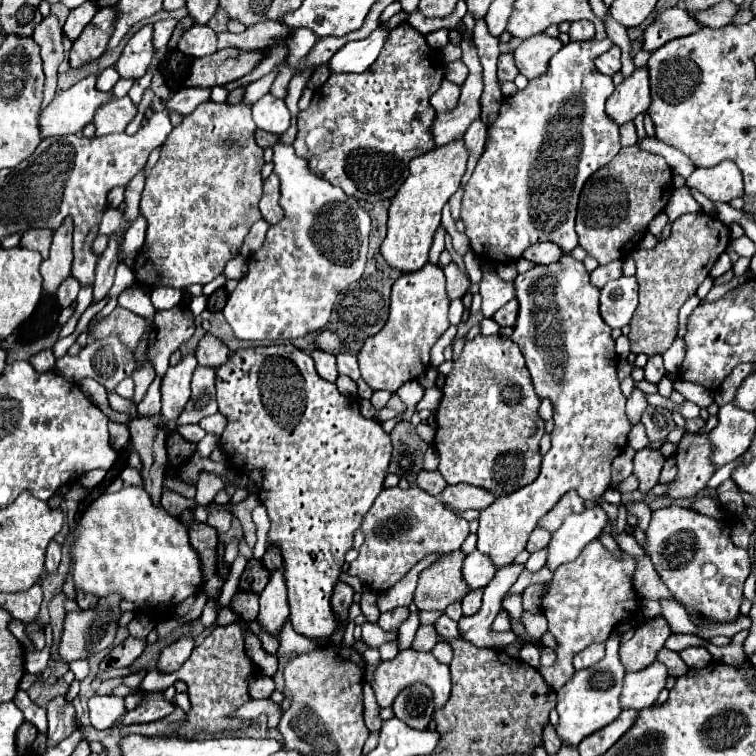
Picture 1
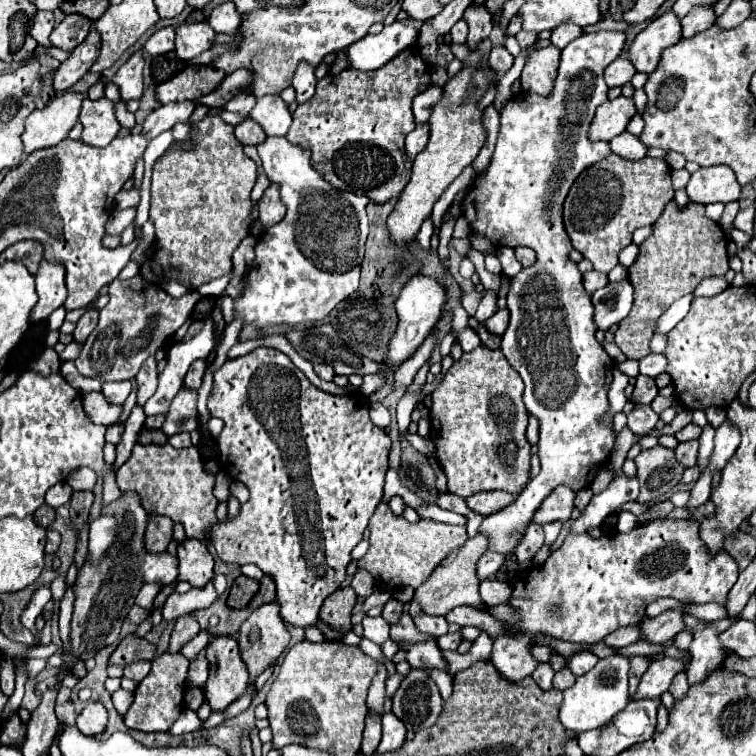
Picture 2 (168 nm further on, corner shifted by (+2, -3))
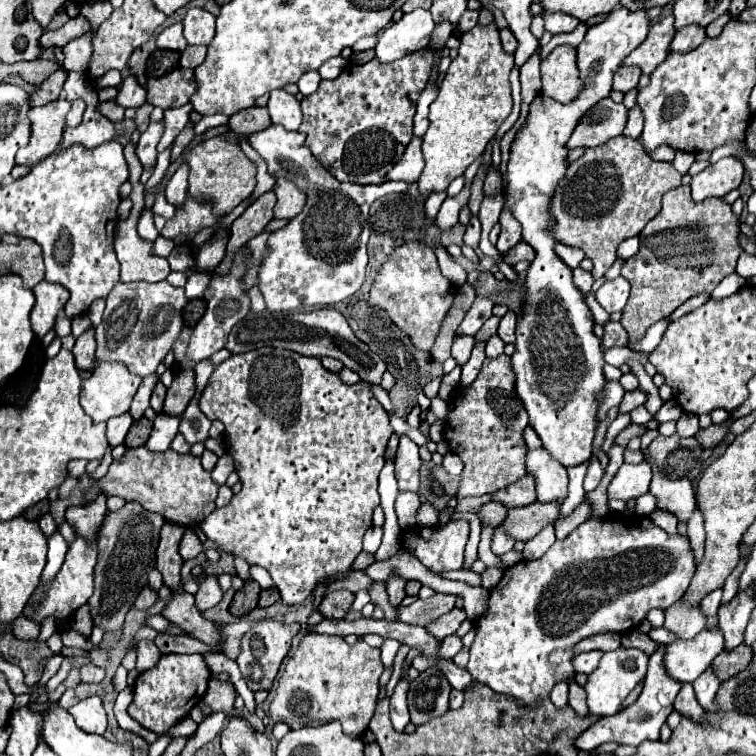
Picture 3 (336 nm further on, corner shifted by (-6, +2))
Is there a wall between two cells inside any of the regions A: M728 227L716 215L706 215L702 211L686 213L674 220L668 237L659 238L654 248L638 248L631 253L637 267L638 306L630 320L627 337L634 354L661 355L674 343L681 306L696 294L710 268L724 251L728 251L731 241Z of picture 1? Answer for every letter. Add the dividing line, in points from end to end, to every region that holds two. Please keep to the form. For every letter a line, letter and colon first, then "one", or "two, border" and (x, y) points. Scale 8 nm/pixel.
A: one

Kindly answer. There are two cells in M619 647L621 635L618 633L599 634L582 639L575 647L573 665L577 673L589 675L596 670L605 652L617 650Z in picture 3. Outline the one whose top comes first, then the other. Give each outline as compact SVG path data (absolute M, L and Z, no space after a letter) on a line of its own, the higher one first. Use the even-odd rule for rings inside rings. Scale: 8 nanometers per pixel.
M618 633L599 634L582 639L575 647L575 655L592 650L609 652L619 647L621 647L621 635Z
M592 650L575 655L573 665L575 666L577 673L589 675L594 672L604 654L605 652L600 650Z

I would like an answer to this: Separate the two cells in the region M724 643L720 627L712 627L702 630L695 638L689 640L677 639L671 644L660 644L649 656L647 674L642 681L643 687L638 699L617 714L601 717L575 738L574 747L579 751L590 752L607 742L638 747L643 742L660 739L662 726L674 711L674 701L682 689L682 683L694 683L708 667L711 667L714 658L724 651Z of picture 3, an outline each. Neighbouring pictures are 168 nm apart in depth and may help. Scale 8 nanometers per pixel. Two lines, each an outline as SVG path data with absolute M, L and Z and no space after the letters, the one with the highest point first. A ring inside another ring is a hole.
M720 627L702 630L695 638L667 644L664 663L671 678L694 683L724 651L725 639Z
M660 644L649 656L647 674L642 681L643 687L638 699L627 708L621 709L617 714L601 717L598 722L575 738L574 747L579 751L590 752L607 742L638 747L643 742L656 741L661 738L662 726L666 723L670 713L674 711L674 701L682 689L683 683L668 675L664 663L666 649L667 644Z

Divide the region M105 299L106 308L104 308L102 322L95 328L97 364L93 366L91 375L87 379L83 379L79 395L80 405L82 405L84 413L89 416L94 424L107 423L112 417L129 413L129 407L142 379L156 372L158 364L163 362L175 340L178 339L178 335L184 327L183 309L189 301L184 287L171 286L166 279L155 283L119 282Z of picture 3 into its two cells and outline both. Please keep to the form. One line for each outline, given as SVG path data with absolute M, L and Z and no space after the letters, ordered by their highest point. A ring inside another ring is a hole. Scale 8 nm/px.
M166 279L155 283L119 282L105 299L102 322L95 328L96 360L124 363L141 378L154 374L184 327L183 309L189 301L184 287L171 286Z
M97 361L91 370L91 375L83 379L79 395L80 405L94 424L107 423L112 417L129 413L129 407L142 379L141 376L132 374L124 363Z

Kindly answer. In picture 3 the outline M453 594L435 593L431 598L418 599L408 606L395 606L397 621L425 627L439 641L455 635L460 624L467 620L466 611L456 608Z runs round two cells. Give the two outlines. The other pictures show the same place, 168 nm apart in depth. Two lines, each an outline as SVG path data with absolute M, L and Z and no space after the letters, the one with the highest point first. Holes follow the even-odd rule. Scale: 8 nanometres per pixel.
M435 593L431 598L418 599L408 606L395 606L397 621L425 627L436 618L455 608L457 596Z
M455 607L453 610L450 610L450 612L442 614L442 616L433 620L433 622L426 624L425 630L428 634L432 635L432 637L442 641L443 638L455 635L460 624L462 624L464 620L467 620L466 617L466 611Z

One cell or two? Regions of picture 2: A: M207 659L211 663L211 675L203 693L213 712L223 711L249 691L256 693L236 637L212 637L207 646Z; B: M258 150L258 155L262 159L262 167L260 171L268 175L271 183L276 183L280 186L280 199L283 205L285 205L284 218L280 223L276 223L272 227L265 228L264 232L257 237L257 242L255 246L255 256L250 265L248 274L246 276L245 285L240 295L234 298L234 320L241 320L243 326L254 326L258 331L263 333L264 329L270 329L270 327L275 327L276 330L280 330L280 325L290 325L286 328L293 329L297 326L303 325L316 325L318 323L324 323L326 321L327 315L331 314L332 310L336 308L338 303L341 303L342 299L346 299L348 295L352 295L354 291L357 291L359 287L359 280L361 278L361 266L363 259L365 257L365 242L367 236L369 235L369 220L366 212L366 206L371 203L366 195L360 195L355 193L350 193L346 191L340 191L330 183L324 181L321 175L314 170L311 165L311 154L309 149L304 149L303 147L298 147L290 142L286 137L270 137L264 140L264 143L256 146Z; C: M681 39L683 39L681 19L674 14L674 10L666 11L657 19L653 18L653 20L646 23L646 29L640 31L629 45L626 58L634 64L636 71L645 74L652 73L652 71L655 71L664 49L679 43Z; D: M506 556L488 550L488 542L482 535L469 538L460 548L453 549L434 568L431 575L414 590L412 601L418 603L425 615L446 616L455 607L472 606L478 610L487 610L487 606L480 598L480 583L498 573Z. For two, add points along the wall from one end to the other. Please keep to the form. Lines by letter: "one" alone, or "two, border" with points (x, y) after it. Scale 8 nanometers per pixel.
A: one
B: one
C: one
D: two, border (487, 550), (475, 563), (475, 574), (481, 581)

